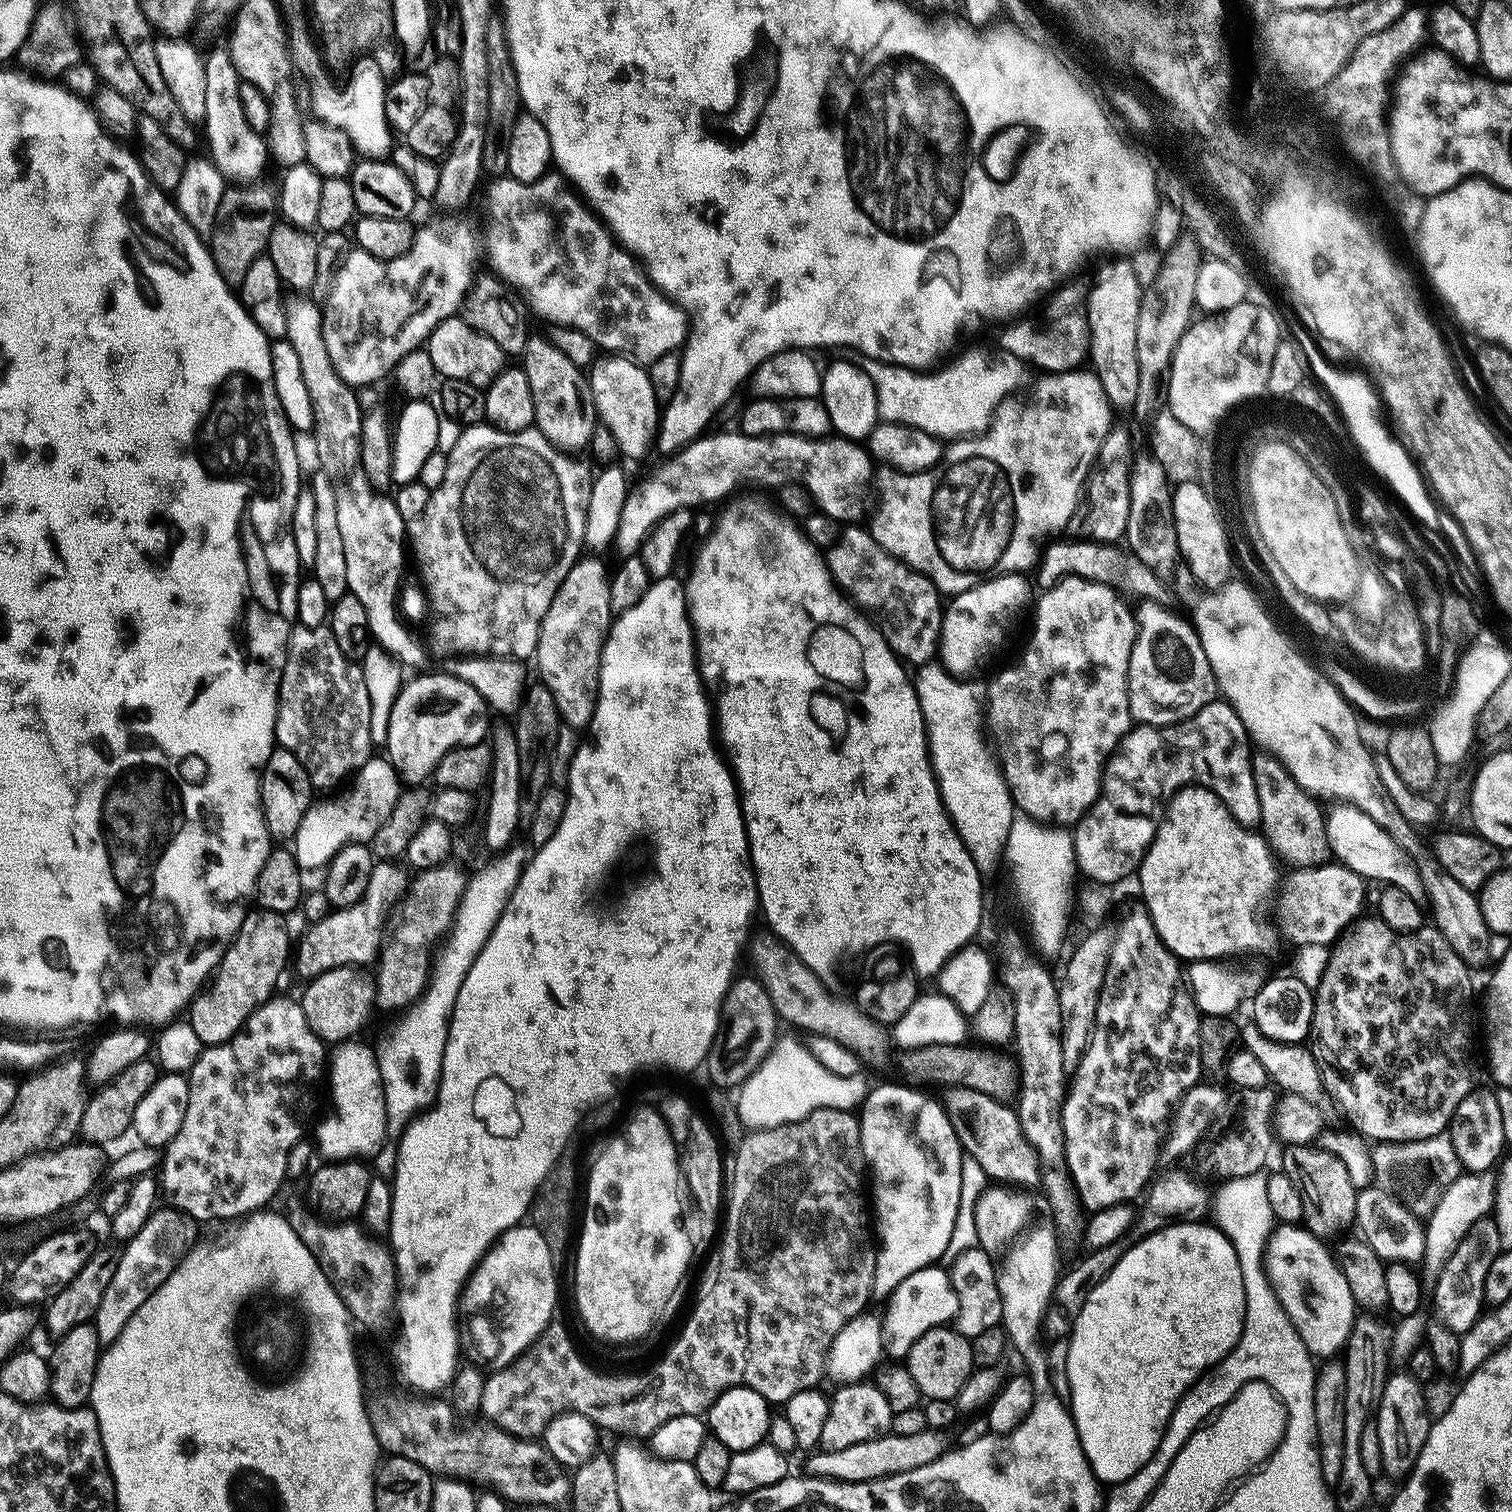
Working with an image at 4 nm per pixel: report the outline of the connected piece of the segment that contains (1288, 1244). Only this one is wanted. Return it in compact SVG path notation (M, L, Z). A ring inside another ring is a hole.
M1280 1224L1268 1237L1268 1244L1264 1247L1264 1273L1268 1276L1268 1284L1275 1288L1278 1302L1282 1302L1282 1310L1294 1322L1294 1330L1302 1338L1309 1352L1316 1358L1330 1358L1341 1351L1348 1341L1352 1323L1356 1321L1358 1309L1354 1298L1350 1294L1350 1286L1342 1274L1340 1265L1329 1262L1330 1252L1326 1249L1325 1241L1319 1239L1313 1232L1303 1226L1294 1224Z

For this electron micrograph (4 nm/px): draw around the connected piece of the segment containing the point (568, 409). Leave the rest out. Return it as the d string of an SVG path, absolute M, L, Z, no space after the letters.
M543 337L529 339L522 353L522 367L526 382L530 382L530 394L534 398L534 424L538 432L540 427L539 435L562 452L580 454L576 452L583 448L585 451L592 443L598 423L589 377Z

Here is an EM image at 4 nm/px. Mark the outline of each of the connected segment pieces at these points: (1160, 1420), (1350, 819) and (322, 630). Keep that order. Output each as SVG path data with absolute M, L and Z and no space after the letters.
M1172 1222L1167 1226L1157 1227L1144 1240L1135 1241L1133 1248L1106 1274L1104 1280L1090 1290L1085 1304L1081 1306L1080 1312L1071 1321L1071 1331L1067 1337L1069 1353L1066 1354L1066 1374L1069 1375L1072 1421L1076 1424L1078 1438L1082 1442L1082 1450L1090 1462L1092 1472L1095 1473L1097 1480L1108 1486L1121 1484L1126 1478L1142 1470L1146 1462L1150 1462L1186 1390L1190 1390L1193 1382L1213 1368L1219 1360L1226 1358L1230 1350L1234 1350L1238 1338L1242 1338L1246 1318L1246 1290L1242 1286L1242 1266L1238 1262L1238 1254L1234 1246L1227 1240L1223 1232L1211 1223L1208 1223L1209 1225L1180 1223L1184 1222Z
M1340 802L1335 806L1337 808L1329 807L1326 812L1328 847L1331 855L1345 868L1363 876L1365 881L1384 880L1380 882L1406 890L1406 894L1410 894L1410 898L1417 902L1423 901L1426 896L1424 879L1420 877L1420 869L1407 850L1398 846L1397 842L1390 838L1390 834L1382 830L1382 826L1378 826L1373 818L1368 817L1355 805Z
M297 623L293 627L290 638L288 639L288 653L286 654L286 666L282 670L282 682L280 683L280 697L276 703L276 744L279 747L290 750L302 762L306 770L313 789L332 788L339 780L347 781L355 774L364 763L370 759L374 752L372 735L370 734L370 694L366 694L366 678L364 669L357 661L348 660L342 650L338 650L338 642L334 642L334 634L327 623L319 624L311 628Z

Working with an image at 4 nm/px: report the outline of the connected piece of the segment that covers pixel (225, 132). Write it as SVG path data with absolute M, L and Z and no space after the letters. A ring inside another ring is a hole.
M220 50L204 61L206 70L206 114L202 121L204 132L208 135L210 159L216 169L224 175L225 181L236 186L252 186L270 164L268 146L265 137L256 132L246 122L246 114L242 114L242 102L238 98L238 86L241 78L236 73L234 62L227 51Z

